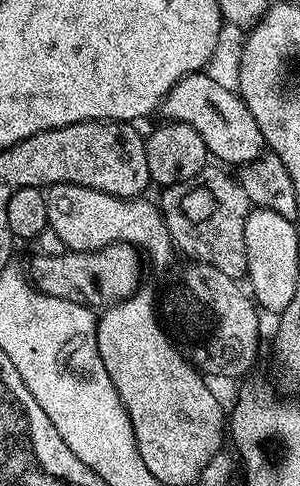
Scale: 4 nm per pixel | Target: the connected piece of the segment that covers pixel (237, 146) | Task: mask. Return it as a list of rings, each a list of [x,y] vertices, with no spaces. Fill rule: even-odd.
[[[206,74],[189,75],[181,79],[162,100],[161,114],[166,114],[163,116],[167,120],[192,125],[192,129],[204,137],[207,152],[213,158],[215,155],[219,164],[245,165],[260,158],[264,154],[266,142],[260,133],[260,125],[256,125],[256,117],[248,113],[248,105],[244,105],[237,90],[230,88],[229,91],[224,84],[217,83],[212,76]]]

